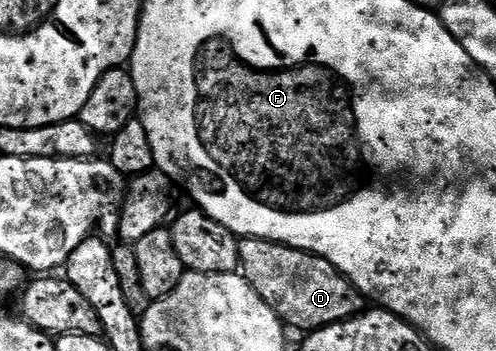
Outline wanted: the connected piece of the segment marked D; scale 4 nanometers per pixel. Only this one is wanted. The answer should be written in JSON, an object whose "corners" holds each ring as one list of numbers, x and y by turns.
{"corners":[[247,237,239,244,239,261,243,278,255,286,259,296,274,307,280,316,288,320,291,318,299,327,327,327,331,323,362,315,365,310,364,292,320,255,268,239]]}

